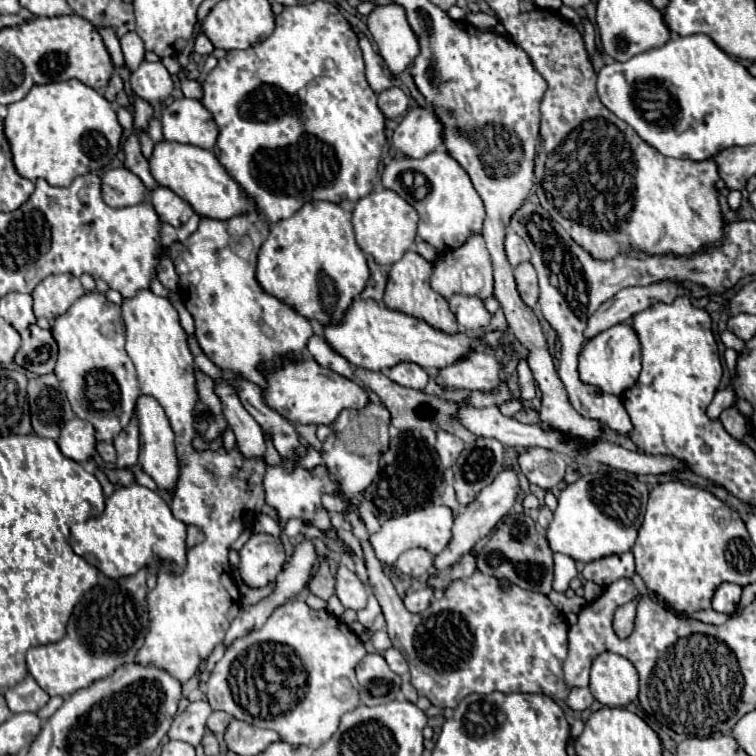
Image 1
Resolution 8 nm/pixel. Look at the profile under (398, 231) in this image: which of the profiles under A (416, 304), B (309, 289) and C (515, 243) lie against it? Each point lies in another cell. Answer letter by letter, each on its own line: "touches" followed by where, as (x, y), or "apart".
A: touches (399, 258)
B: touches (354, 235)
C: apart

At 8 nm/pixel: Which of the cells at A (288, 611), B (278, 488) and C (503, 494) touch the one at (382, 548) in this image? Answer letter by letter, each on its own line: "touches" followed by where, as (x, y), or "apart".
A: apart
B: apart
C: touches (450, 539)

